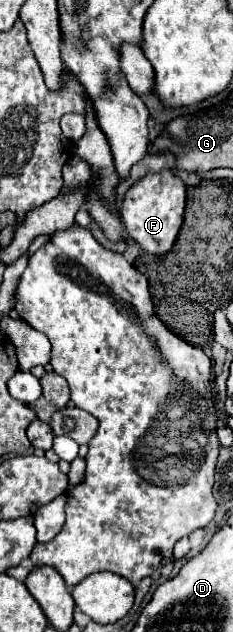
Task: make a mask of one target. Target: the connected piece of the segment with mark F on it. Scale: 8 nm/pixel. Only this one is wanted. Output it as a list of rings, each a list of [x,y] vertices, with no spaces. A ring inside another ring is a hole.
[[[171,171],[147,173],[139,183],[135,183],[123,199],[121,221],[129,239],[133,239],[141,249],[151,255],[165,255],[181,229],[185,209],[185,183]]]

